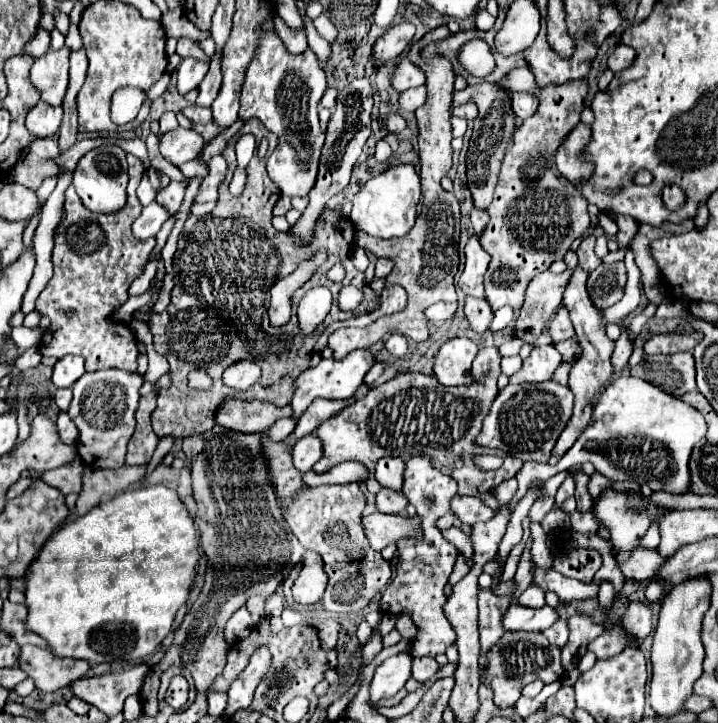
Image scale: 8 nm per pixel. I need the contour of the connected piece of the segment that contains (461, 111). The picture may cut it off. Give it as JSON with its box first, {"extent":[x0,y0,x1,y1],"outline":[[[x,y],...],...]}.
{"extent":[453,103,477,121],"outline":[[[465,103],[465,105],[459,105],[459,107],[455,107],[455,109],[453,109],[453,115],[457,115],[457,117],[463,117],[463,119],[467,119],[467,121],[475,119],[475,117],[477,117],[475,103]]]}

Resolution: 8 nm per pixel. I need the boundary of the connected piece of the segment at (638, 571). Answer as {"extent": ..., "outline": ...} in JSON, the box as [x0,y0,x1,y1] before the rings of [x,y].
{"extent":[619,547,665,581],"outline":[[[637,547],[635,553],[631,555],[629,561],[621,563],[619,569],[623,571],[625,577],[637,579],[637,581],[661,581],[659,569],[665,563],[665,557],[659,555],[657,549],[645,549]]]}

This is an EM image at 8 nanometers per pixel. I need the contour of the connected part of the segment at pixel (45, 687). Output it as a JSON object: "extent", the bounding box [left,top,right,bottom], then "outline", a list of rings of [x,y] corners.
{"extent":[19,645,91,691],"outline":[[[35,645],[21,647],[19,667],[35,681],[37,689],[41,691],[57,691],[69,687],[73,681],[85,677],[91,669],[83,659],[55,657],[49,649]]]}

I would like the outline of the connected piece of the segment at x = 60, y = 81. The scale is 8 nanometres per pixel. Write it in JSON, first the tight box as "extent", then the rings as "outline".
{"extent":[31,51,69,105],"outline":[[[47,51],[31,67],[31,81],[41,91],[41,99],[49,105],[61,105],[69,81],[69,51]]]}

